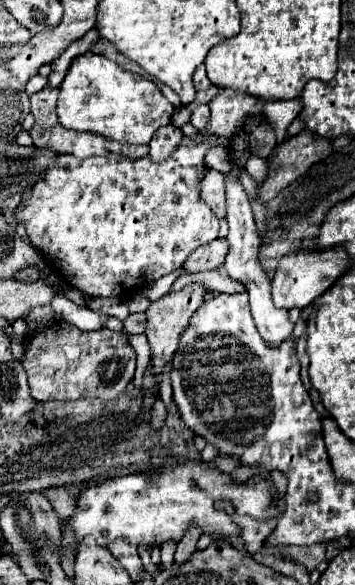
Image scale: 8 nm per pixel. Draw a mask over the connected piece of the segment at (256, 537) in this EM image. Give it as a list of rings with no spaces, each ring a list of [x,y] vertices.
[[[218,500],[216,506],[218,506],[220,510],[224,510],[224,512],[228,512],[228,514],[232,516],[232,520],[238,524],[240,536],[242,536],[242,540],[244,540],[244,544],[246,544],[246,552],[252,554],[252,556],[264,546],[266,536],[277,526],[277,516],[266,518],[266,520],[256,520],[256,518],[248,518],[248,516],[238,516],[238,514],[234,512],[232,502],[228,502],[228,500]]]

